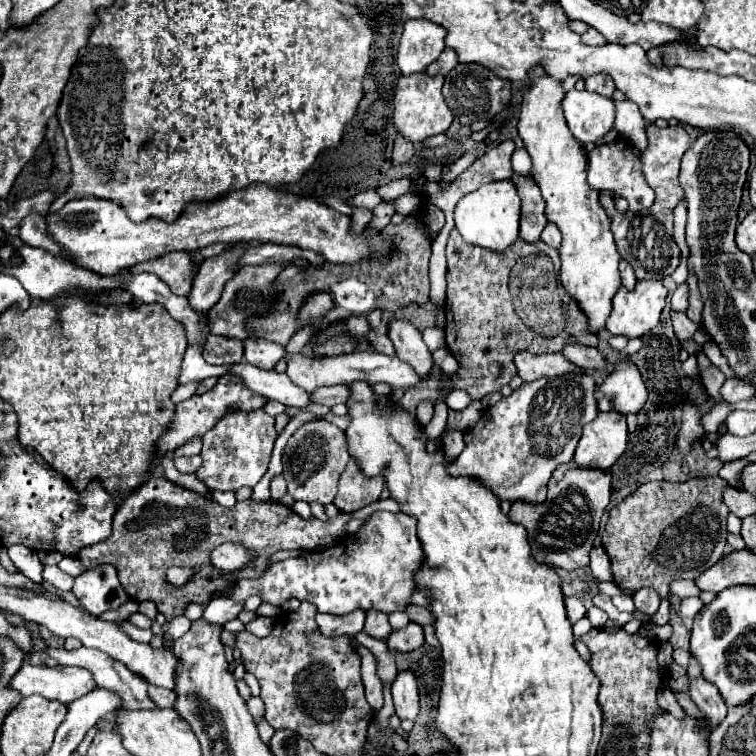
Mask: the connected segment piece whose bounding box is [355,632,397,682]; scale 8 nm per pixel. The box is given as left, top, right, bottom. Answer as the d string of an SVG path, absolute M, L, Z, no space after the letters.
M359 632L355 636L355 640L359 644L363 644L367 650L371 650L371 654L375 656L375 662L377 662L377 676L383 680L383 682L393 682L395 676L397 676L397 668L395 668L395 656L393 652L389 650L389 646L385 644L385 640L377 640L365 632Z

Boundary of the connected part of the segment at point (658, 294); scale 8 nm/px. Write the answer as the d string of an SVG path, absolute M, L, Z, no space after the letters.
M637 282L635 290L623 290L613 296L613 310L605 328L625 338L641 338L659 324L667 290L661 282Z

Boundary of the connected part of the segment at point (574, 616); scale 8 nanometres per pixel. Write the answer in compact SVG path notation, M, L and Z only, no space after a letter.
M565 598L565 606L567 606L567 614L569 614L569 620L575 624L577 620L581 620L585 616L585 604L579 600L579 598Z

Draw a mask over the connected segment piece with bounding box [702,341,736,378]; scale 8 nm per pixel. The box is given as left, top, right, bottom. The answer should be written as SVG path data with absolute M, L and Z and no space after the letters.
M708 341L703 345L702 351L709 360L711 360L712 364L721 370L726 378L736 378L734 371L727 363L726 358L722 355L721 350L716 343Z

